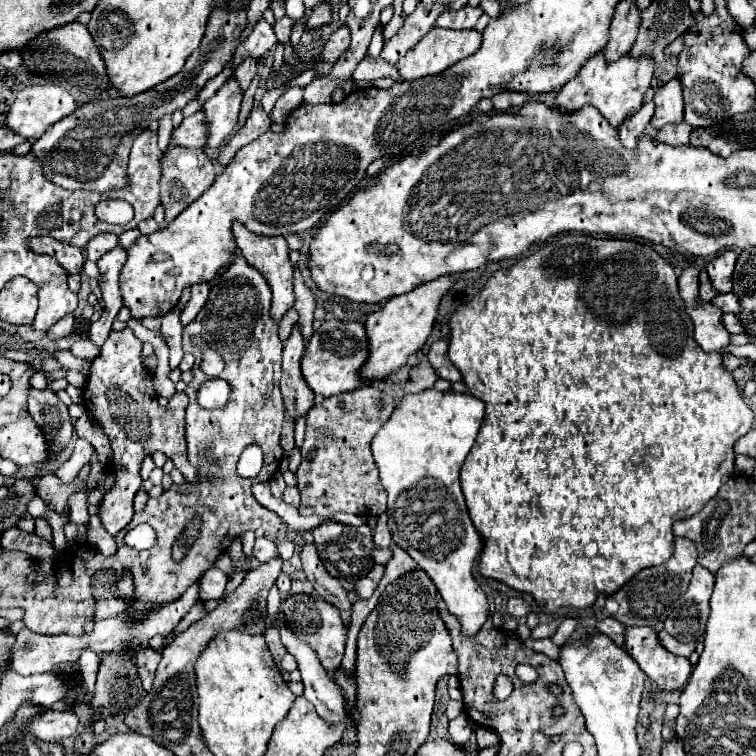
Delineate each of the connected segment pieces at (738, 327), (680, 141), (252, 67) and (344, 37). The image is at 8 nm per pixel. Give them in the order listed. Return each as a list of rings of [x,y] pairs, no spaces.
[[[730,313],[728,315],[722,315],[722,325],[724,325],[724,329],[728,331],[728,333],[744,333],[744,327],[742,327],[742,323],[738,321],[738,317],[732,317],[732,321],[730,321]]]
[[[680,123],[680,125],[664,125],[664,129],[658,131],[656,141],[660,143],[668,143],[668,145],[688,145],[692,127],[688,123]]]
[[[246,59],[246,61],[236,69],[234,77],[236,77],[236,81],[240,81],[240,89],[246,91],[246,89],[250,87],[256,71],[258,71],[258,67],[256,67],[256,61],[254,61],[254,59],[250,59],[250,61]]]
[[[340,25],[328,39],[328,45],[322,47],[322,57],[326,61],[336,61],[350,45],[350,29],[346,25]]]

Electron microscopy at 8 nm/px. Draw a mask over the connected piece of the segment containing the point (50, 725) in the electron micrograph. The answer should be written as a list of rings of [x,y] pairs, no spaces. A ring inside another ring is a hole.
[[[48,709],[40,717],[36,717],[30,727],[32,727],[34,735],[44,741],[60,741],[60,739],[76,733],[78,717],[74,711]]]

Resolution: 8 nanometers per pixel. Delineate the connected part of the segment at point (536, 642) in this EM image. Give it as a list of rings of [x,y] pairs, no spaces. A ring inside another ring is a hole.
[[[526,639],[524,645],[526,645],[528,649],[534,649],[534,651],[538,651],[538,653],[554,659],[554,661],[560,659],[560,649],[558,649],[550,639]]]

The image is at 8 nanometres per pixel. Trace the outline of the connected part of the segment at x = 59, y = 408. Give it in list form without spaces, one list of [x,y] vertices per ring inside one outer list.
[[[30,389],[28,411],[30,411],[32,419],[42,427],[46,437],[52,441],[52,451],[54,451],[52,459],[62,459],[64,449],[70,443],[70,437],[74,431],[66,405],[60,403],[56,393],[52,393],[48,389],[44,389],[44,391]]]

